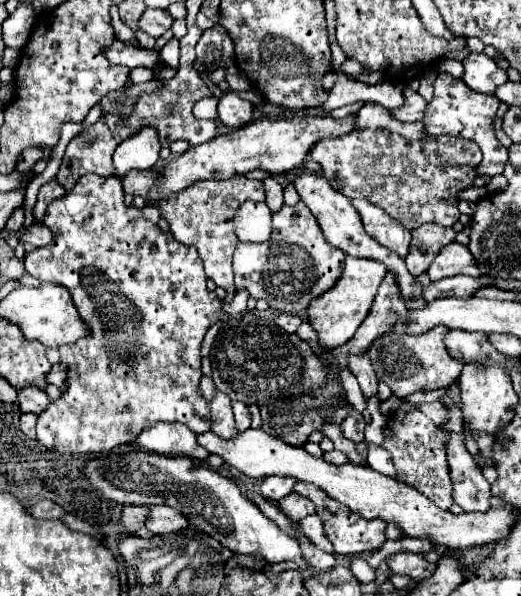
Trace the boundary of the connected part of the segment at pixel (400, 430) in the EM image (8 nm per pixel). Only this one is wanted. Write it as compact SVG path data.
M403 404L395 414L387 418L383 448L387 448L393 454L397 476L401 482L417 488L423 496L435 502L435 506L449 510L453 498L451 498L451 478L445 454L445 440L447 434L439 432L439 428L423 412L419 412L415 404Z

